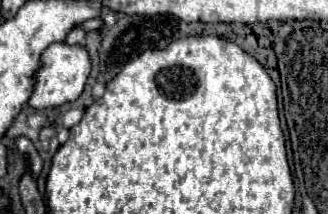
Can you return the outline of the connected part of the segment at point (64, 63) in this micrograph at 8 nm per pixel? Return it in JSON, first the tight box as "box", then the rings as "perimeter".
{"box":[27,43,91,111],"perimeter":[[[53,43],[45,49],[45,53],[41,55],[41,67],[35,73],[35,87],[33,93],[27,101],[29,107],[41,111],[41,109],[49,109],[49,107],[61,107],[69,101],[75,101],[85,87],[85,81],[89,77],[91,71],[91,61],[89,61],[89,53],[85,51],[83,45],[65,45],[65,43]]]}

